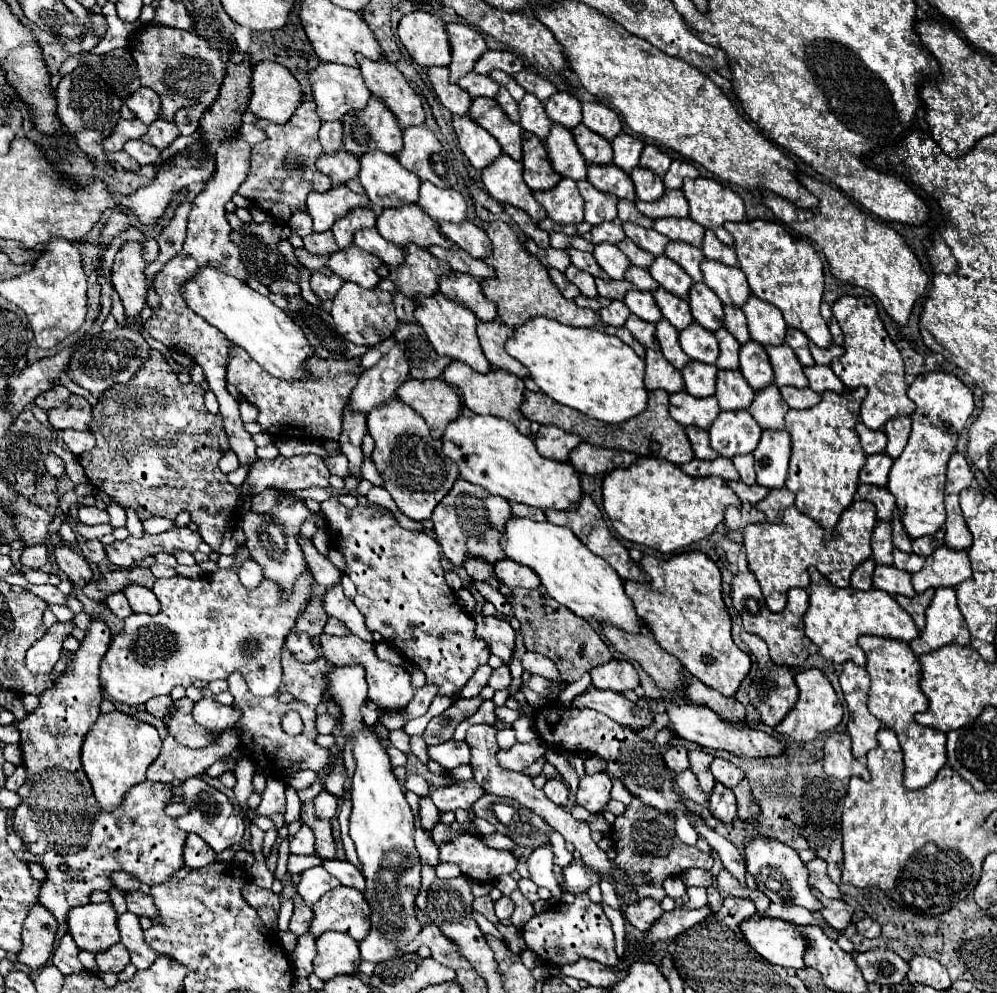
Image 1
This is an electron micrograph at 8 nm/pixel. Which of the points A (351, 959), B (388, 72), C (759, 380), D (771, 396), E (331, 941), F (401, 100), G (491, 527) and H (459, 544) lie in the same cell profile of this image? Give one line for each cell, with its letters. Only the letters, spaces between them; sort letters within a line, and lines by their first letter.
A E
B F
C
D
G H

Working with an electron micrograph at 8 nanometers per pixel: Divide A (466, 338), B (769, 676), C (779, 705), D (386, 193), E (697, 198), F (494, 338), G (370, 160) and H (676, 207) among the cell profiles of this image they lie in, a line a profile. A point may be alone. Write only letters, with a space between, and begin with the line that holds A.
A
B C
D G
E
F
H

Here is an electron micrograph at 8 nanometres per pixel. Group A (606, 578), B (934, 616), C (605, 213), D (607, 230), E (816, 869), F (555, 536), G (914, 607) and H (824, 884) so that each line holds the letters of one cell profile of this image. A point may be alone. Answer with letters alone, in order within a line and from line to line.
A F
B
C
D
E H
G

